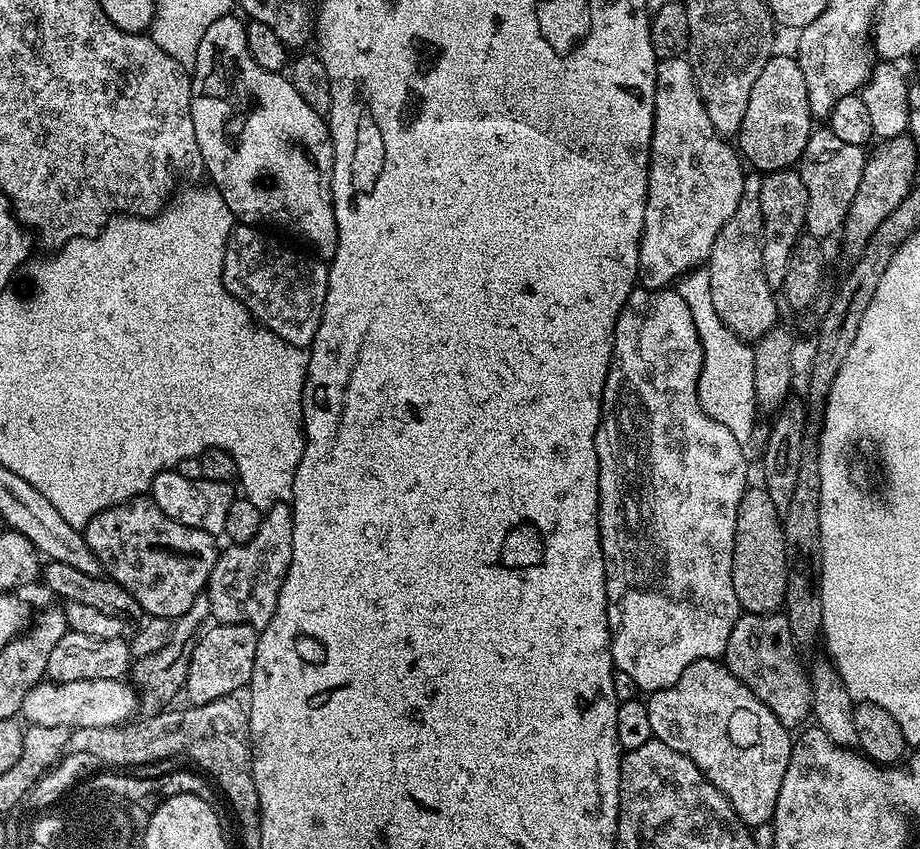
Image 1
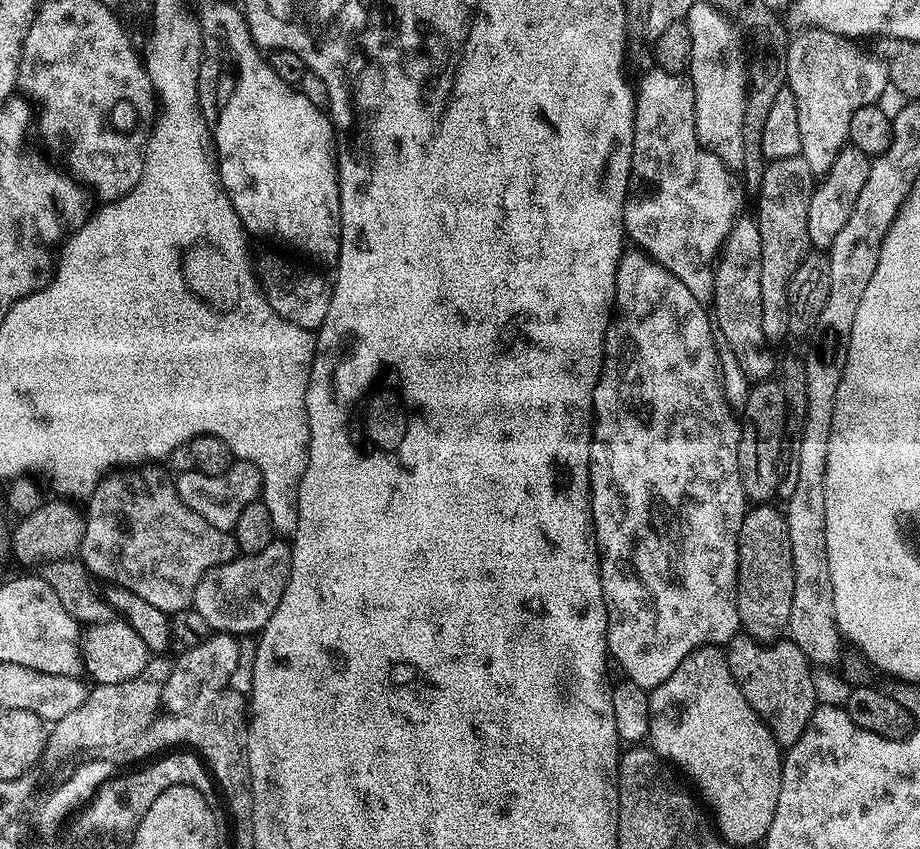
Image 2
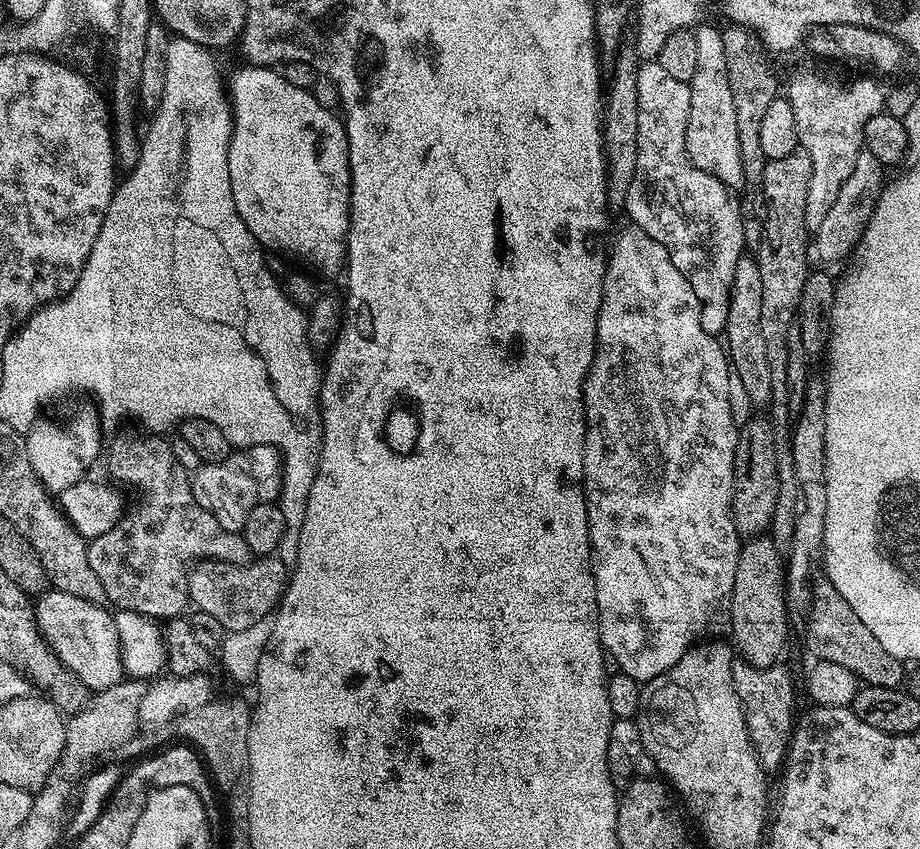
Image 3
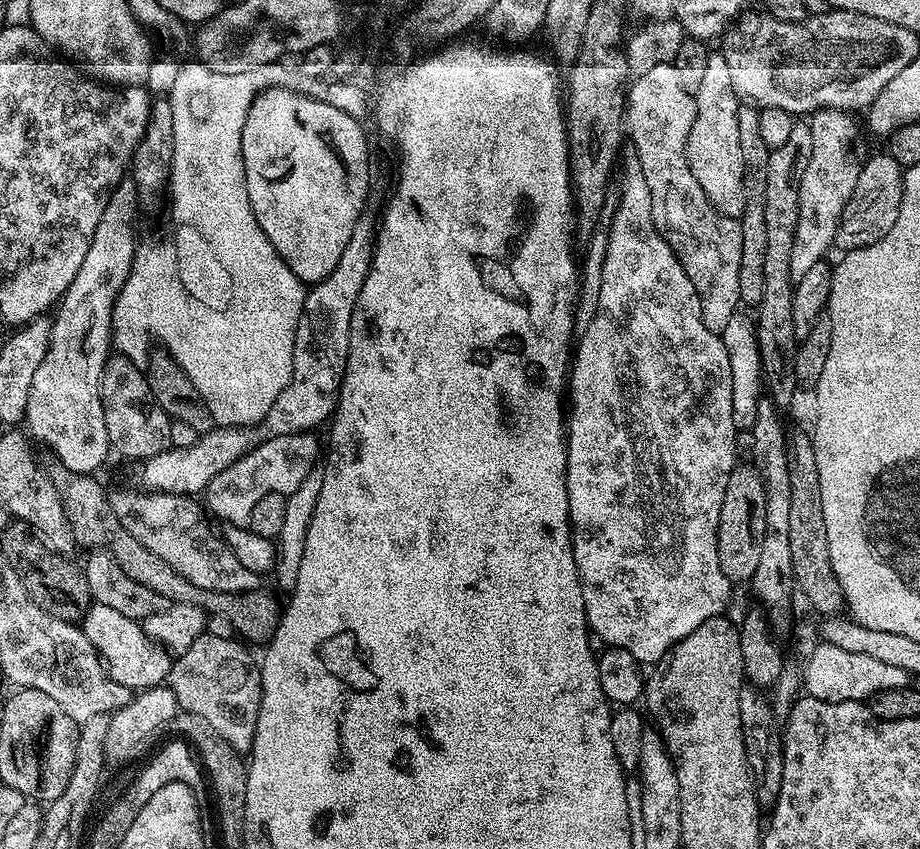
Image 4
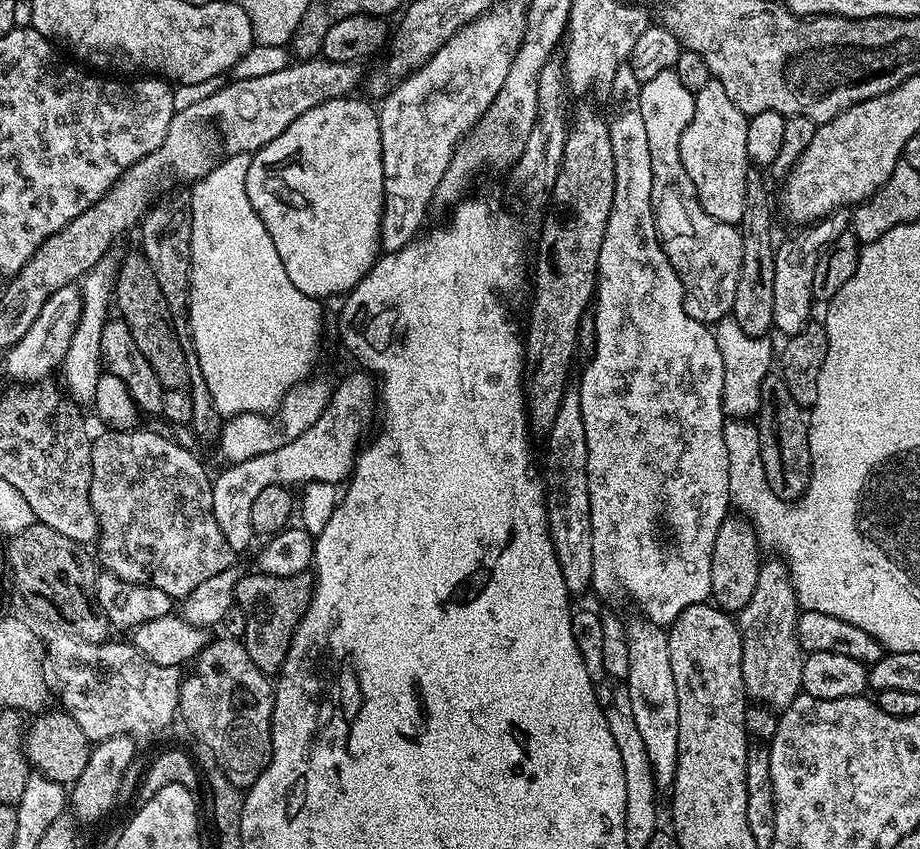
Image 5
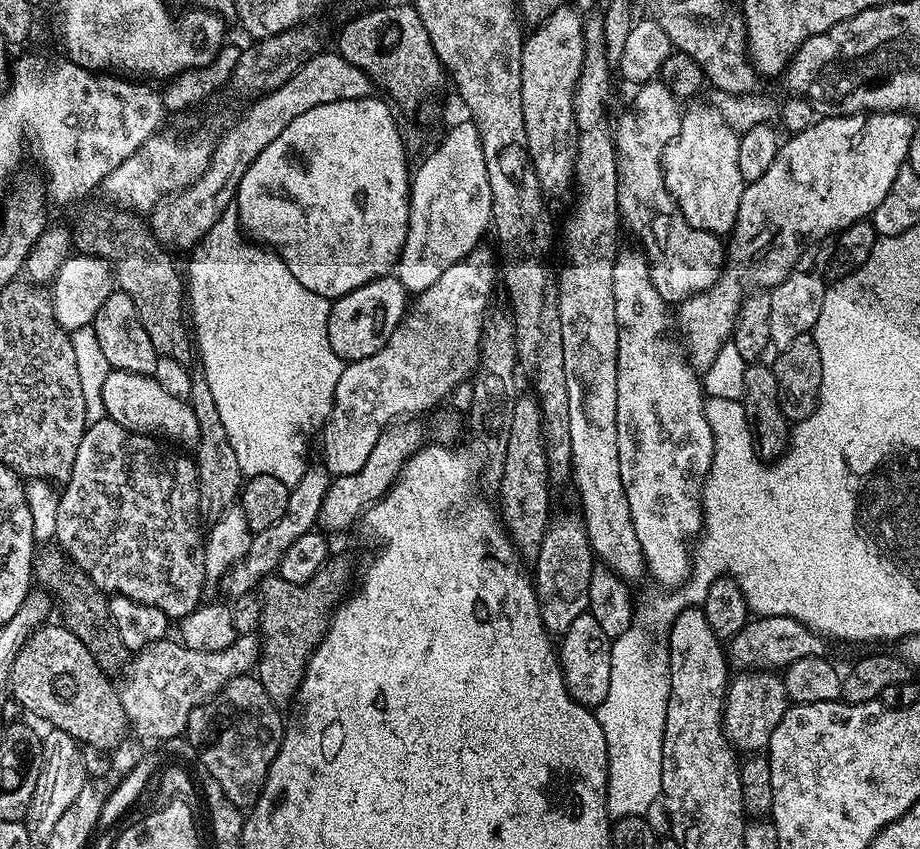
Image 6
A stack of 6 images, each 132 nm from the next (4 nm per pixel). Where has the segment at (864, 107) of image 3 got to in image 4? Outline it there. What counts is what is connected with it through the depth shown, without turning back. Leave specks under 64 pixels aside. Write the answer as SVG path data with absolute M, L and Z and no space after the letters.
M823 108L821 112L811 113L807 121L812 149L798 190L798 226L794 230L794 248L790 250L793 281L802 279L813 266L821 264L828 247L831 249L836 243L838 222L850 194L854 194L854 186L858 186L862 163L861 157L856 157L856 135L860 132L856 119L853 113Z

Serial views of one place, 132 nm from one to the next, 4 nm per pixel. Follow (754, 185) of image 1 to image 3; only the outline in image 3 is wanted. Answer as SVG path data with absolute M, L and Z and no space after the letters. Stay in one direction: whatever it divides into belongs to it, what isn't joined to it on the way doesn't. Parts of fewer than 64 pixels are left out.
M744 254L734 266L734 282L730 286L730 310L726 310L726 326L722 333L731 371L742 378L742 387L750 394L753 405L767 405L772 398L770 366L766 363L766 341L762 339L762 274L758 274L755 255Z

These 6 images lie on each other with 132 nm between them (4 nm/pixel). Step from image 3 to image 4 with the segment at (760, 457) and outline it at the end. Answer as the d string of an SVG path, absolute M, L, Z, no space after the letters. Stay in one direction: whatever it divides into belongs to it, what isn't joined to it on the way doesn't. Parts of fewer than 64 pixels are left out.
M737 463L730 474L730 482L726 482L726 495L722 498L722 514L718 522L718 560L722 572L733 585L751 581L754 570L758 570L758 561L762 555L762 538L766 534L766 486L760 471L751 463Z

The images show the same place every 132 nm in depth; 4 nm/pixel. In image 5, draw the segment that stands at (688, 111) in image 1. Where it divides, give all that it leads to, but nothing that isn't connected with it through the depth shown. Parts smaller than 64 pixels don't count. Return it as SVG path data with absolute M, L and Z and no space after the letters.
M675 70L663 72L655 78L643 81L642 119L646 122L646 142L650 145L650 170L652 171L652 198L656 213L656 233L660 235L660 244L664 247L666 258L670 258L670 266L678 274L684 287L684 308L698 322L715 326L723 316L729 315L734 306L734 290L738 290L738 274L742 270L742 238L737 225L718 222L718 218L710 218L706 210L702 210L698 194L694 190L694 182L690 182L690 174L686 174L686 166L682 166L680 143L686 126L690 126L690 118L694 118L695 95L681 80Z

